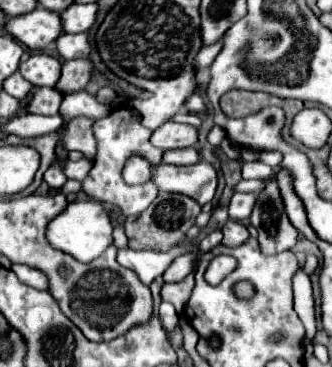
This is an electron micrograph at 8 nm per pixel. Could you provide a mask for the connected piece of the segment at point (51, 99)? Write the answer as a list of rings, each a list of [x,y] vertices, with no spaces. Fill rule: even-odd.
[[[39,88],[33,96],[33,100],[29,102],[27,110],[31,114],[45,114],[45,116],[53,116],[59,112],[59,104],[63,100],[63,94],[57,92],[55,88]]]

